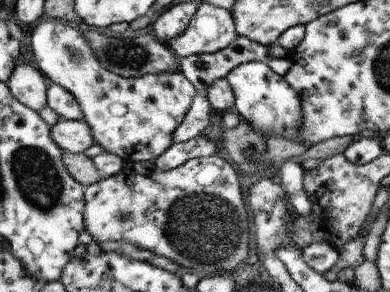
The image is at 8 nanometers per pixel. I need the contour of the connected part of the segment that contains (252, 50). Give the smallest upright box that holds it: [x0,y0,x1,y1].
[178,36,273,95]

